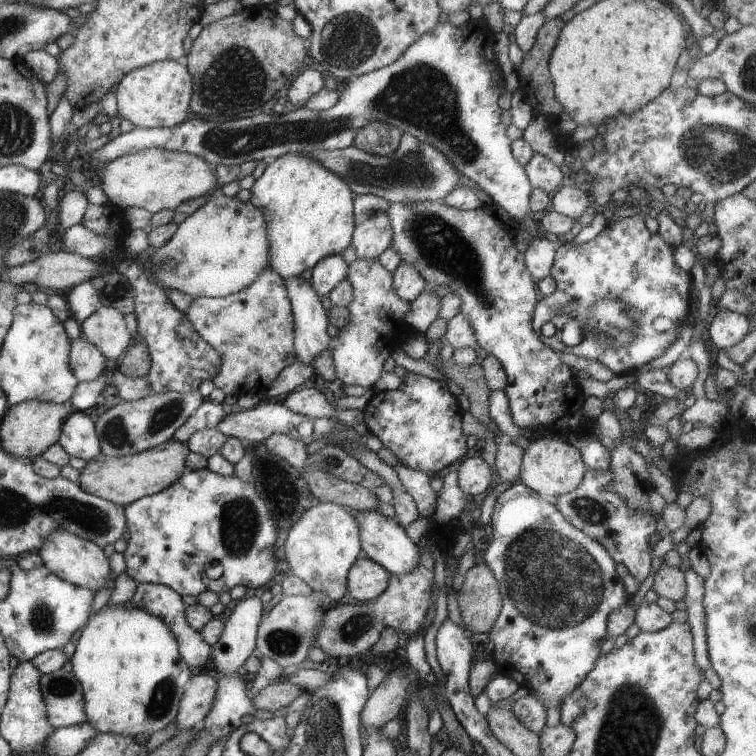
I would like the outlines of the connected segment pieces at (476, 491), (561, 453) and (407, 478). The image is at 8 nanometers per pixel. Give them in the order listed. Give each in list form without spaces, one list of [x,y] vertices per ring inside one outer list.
[[[471,457],[459,466],[458,484],[464,494],[474,498],[490,488],[492,474],[492,468],[482,457]]]
[[[547,432],[531,440],[528,449],[523,452],[523,461],[519,474],[520,482],[535,490],[543,499],[556,500],[559,496],[574,490],[584,478],[588,468],[583,456],[565,439],[553,440]]]
[[[406,465],[392,467],[403,487],[412,496],[422,517],[432,516],[437,504],[437,494],[432,491],[429,484],[430,474],[408,468]]]

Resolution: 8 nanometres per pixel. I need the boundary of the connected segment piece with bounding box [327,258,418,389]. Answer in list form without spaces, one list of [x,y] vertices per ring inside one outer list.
[[[355,259],[348,269],[347,279],[353,286],[353,299],[347,306],[349,321],[331,338],[327,348],[331,350],[337,378],[345,385],[373,388],[384,373],[384,362],[391,353],[402,348],[405,338],[418,334],[410,330],[403,318],[412,302],[395,293],[393,272],[385,269],[378,259]]]

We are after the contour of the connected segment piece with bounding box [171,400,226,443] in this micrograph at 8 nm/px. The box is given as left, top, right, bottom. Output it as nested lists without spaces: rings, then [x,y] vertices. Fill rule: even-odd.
[[[205,400],[193,413],[187,422],[180,425],[171,436],[175,441],[185,443],[196,431],[217,426],[222,417],[226,416],[222,403],[212,403]]]

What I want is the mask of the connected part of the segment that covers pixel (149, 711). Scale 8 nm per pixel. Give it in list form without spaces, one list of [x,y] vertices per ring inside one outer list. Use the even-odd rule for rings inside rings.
[[[130,604],[106,605],[83,626],[70,662],[83,686],[87,720],[100,733],[152,734],[174,721],[193,668],[181,657],[170,627]]]

